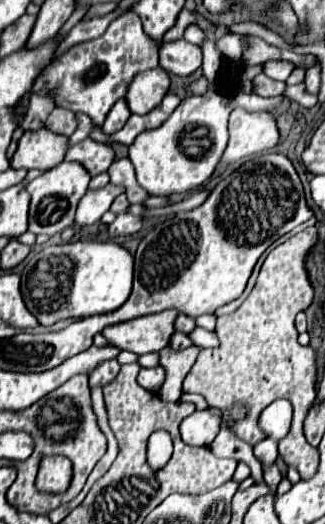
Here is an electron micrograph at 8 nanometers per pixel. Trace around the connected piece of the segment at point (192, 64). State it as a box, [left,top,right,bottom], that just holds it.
[160,39,202,77]

